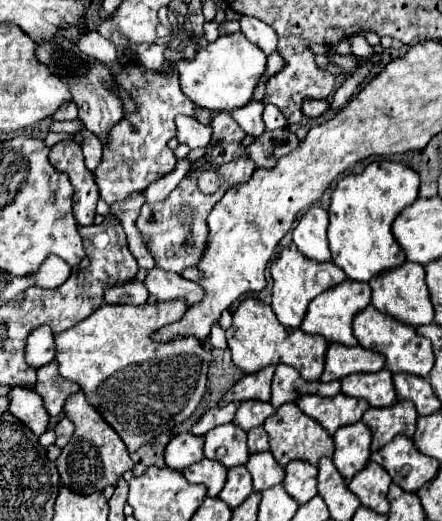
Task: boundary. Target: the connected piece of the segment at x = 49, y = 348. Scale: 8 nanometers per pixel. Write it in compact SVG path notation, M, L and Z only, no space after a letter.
M35 329L29 335L27 349L25 349L25 359L29 361L29 365L39 369L45 363L53 361L55 353L57 353L57 349L55 349L55 337L53 337L51 329Z

